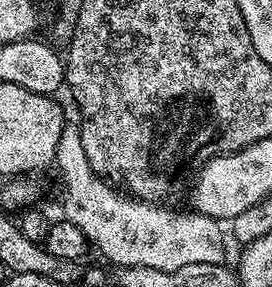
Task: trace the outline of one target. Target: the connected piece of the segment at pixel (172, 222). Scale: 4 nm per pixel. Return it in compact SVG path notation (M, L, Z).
M67 122L60 133L54 163L62 178L61 218L72 221L83 231L87 240L98 246L99 253L114 262L115 268L144 265L148 269L175 271L184 269L184 265L220 263L227 258L226 235L219 220L197 213L185 215L182 211L169 211L162 207L166 205L127 197L121 190L113 191L106 184L109 182L92 169L88 153L84 153L82 129L77 122Z

